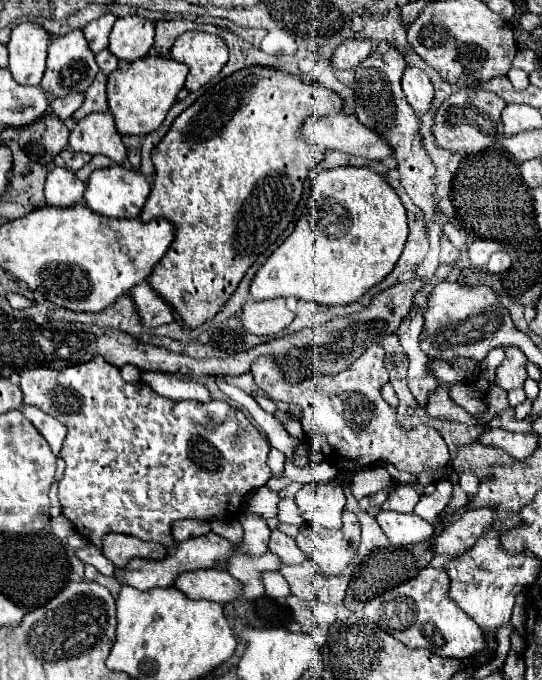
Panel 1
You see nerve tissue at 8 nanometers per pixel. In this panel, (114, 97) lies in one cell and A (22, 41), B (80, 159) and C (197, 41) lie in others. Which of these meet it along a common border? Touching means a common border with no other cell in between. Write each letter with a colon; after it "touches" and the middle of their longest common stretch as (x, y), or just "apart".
A: apart
B: apart
C: touches (183, 64)

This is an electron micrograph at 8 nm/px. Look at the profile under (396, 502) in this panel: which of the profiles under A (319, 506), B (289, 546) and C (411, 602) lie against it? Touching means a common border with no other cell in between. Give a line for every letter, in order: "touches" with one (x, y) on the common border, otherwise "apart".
A: apart
B: apart
C: apart

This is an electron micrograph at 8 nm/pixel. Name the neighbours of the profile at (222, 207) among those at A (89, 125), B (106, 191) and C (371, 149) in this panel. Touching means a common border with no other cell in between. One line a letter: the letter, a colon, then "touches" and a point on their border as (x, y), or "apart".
A: apart
B: touches (146, 200)
C: touches (303, 123)

